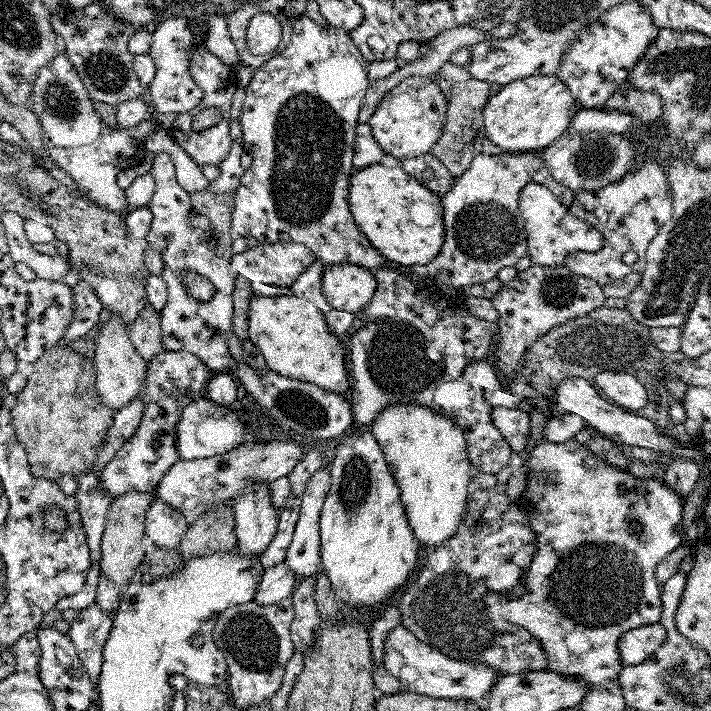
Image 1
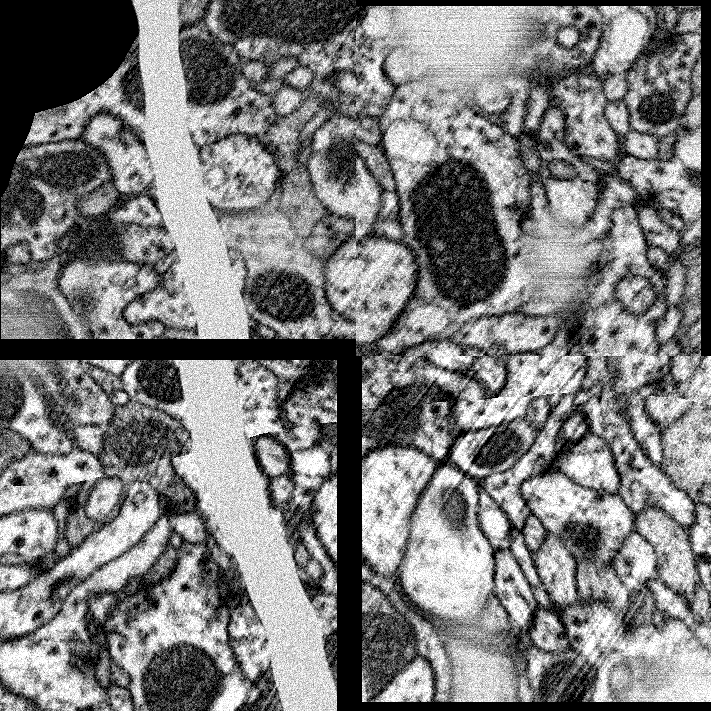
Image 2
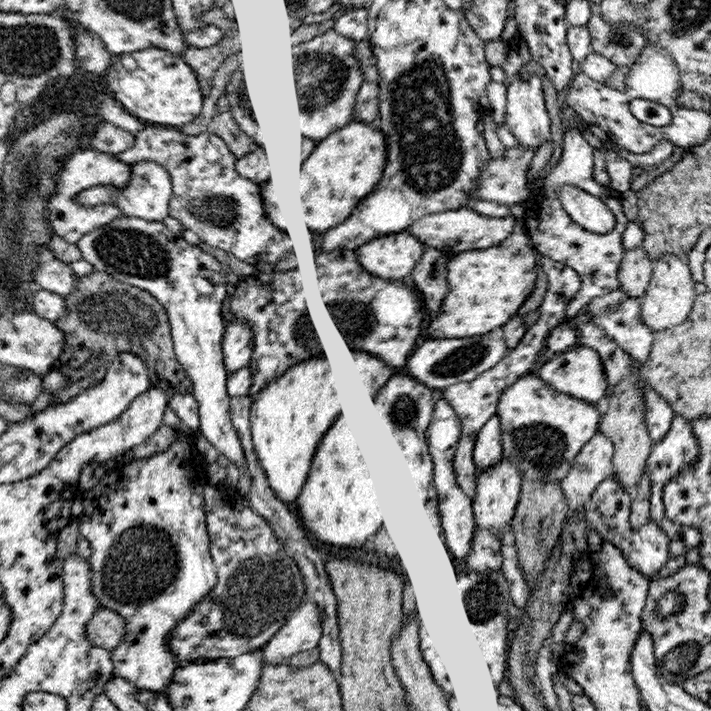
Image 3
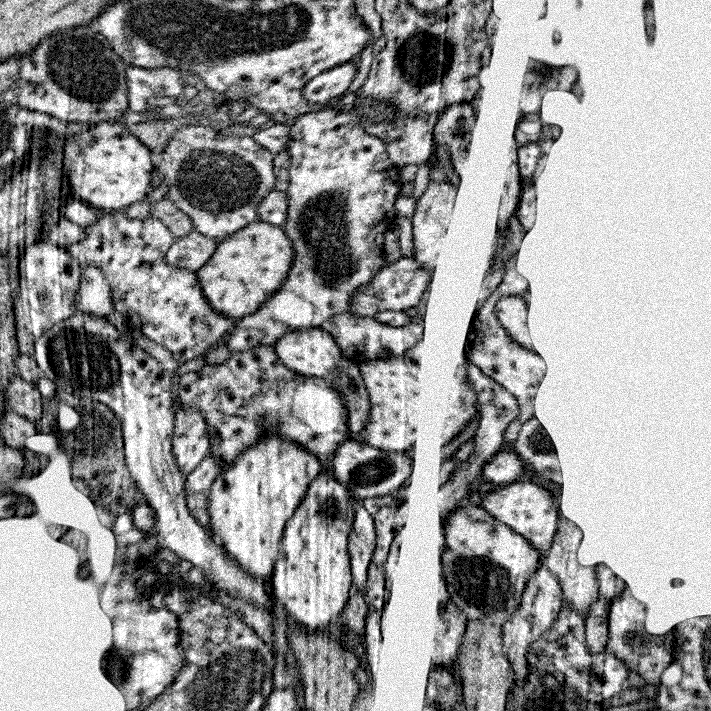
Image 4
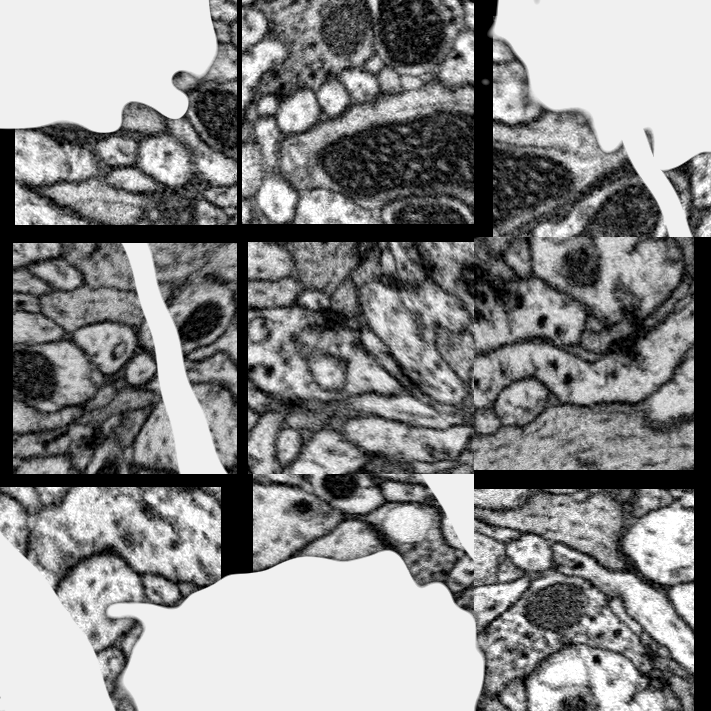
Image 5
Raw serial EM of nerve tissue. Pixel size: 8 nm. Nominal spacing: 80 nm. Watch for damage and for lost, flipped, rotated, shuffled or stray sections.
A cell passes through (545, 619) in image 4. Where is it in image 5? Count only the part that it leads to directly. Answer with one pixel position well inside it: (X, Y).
(21, 328)

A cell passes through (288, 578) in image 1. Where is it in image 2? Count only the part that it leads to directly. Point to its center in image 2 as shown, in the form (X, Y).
(547, 632)

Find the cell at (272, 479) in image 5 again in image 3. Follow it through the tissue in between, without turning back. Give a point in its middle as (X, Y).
(455, 514)

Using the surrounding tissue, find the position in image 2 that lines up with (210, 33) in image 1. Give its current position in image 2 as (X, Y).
(546, 83)

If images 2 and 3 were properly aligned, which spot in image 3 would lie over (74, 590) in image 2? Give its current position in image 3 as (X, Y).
(60, 447)

